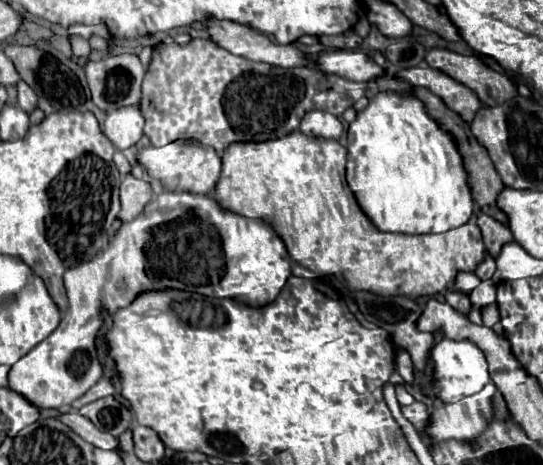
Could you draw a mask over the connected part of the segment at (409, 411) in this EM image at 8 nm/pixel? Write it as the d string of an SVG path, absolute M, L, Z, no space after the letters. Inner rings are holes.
M414 401L410 407L404 407L402 413L416 427L420 439L424 441L424 425L428 425L428 413L430 413L428 407L422 401Z

